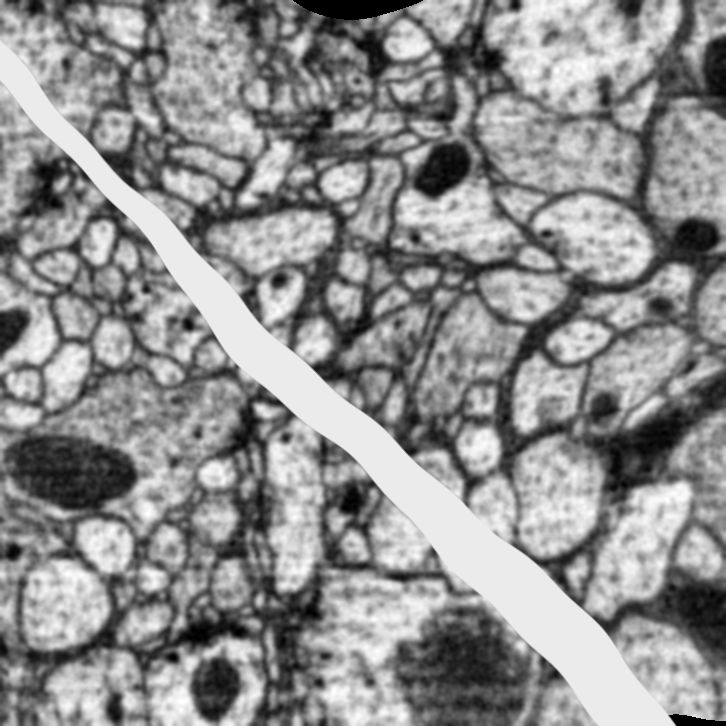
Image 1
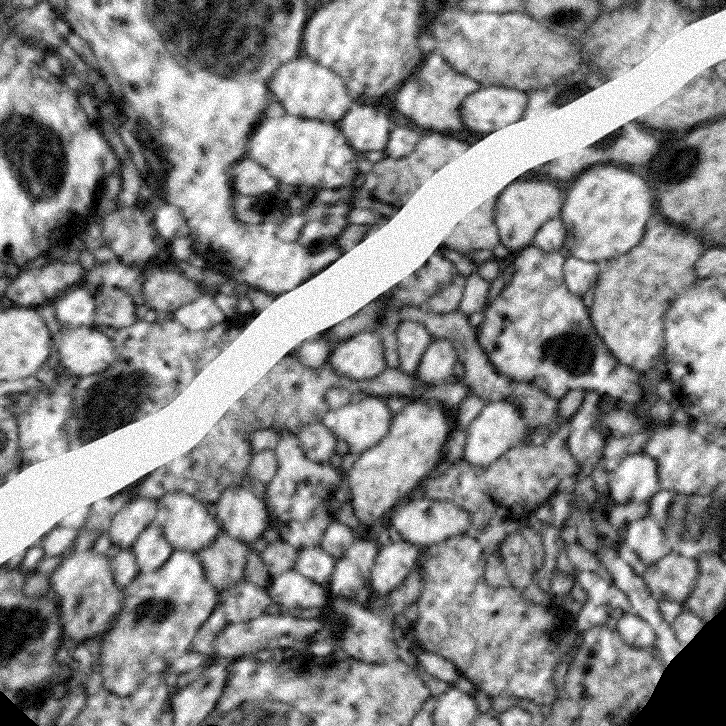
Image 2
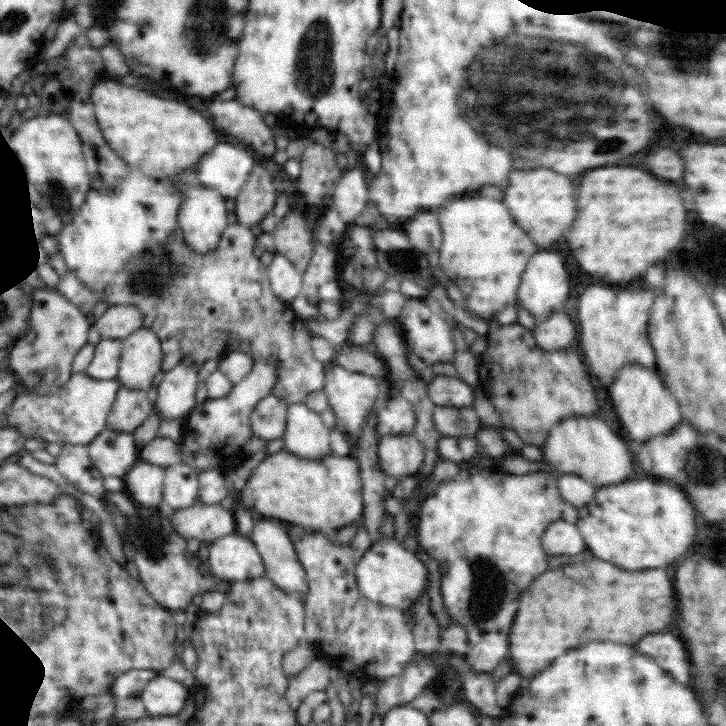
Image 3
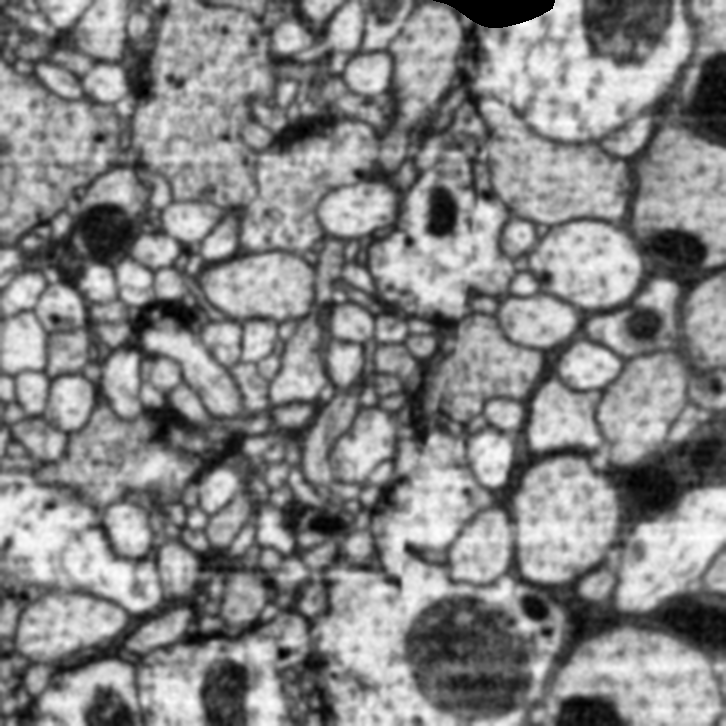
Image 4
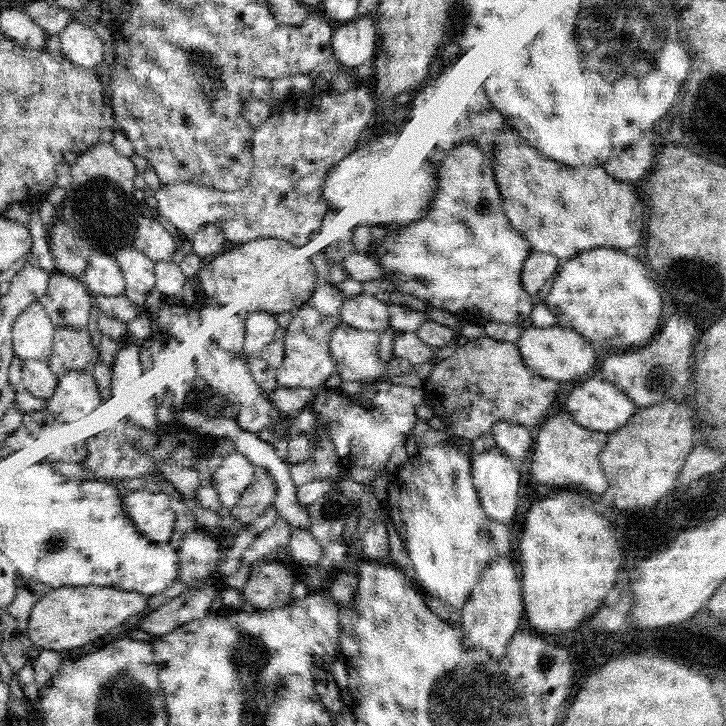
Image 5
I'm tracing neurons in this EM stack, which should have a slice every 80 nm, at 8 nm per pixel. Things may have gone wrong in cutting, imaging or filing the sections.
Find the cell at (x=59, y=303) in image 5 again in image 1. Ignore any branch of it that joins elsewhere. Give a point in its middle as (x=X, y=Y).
(x=63, y=268)

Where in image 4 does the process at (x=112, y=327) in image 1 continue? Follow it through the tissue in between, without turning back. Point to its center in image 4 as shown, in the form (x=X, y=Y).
(x=122, y=372)

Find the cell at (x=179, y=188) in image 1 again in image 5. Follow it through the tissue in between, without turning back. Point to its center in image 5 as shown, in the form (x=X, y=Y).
(x=293, y=154)

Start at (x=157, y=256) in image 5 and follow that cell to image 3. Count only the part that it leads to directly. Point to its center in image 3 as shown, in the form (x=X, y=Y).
(x=204, y=521)

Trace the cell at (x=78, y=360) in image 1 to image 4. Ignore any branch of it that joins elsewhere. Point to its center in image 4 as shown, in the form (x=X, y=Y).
(x=72, y=400)

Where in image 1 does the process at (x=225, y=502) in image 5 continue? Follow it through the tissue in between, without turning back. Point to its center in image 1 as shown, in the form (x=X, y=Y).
(x=220, y=474)

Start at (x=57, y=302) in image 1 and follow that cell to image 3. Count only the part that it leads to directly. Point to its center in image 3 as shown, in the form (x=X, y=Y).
(x=130, y=409)

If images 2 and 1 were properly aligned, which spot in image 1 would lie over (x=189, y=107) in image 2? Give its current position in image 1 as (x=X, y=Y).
(x=368, y=627)

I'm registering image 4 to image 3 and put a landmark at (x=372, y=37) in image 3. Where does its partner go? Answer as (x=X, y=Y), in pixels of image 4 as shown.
(x=293, y=725)

